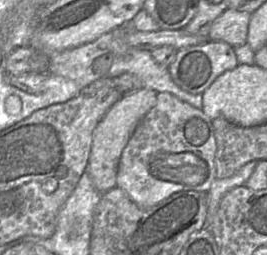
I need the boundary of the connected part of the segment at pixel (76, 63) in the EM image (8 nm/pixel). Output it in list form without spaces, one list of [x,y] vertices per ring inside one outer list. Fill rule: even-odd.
[[[113,29],[113,35],[106,33],[91,43],[55,54],[50,58],[49,72],[74,81],[81,89],[100,79],[132,73],[141,79],[142,89],[153,89],[157,93],[167,92],[195,108],[202,109],[202,94],[190,94],[179,88],[173,82],[168,68],[158,65],[145,50],[135,49],[126,44],[127,35]]]

